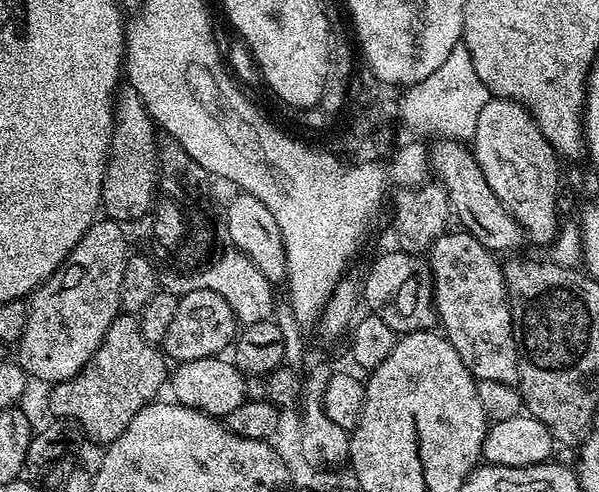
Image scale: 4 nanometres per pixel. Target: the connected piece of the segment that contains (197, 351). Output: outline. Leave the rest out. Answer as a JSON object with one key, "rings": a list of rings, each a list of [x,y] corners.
{"rings":[[[192,290],[180,298],[178,311],[174,314],[170,331],[166,331],[162,349],[176,363],[206,359],[223,354],[235,342],[237,332],[236,315],[222,295],[218,295],[216,291]]]}

